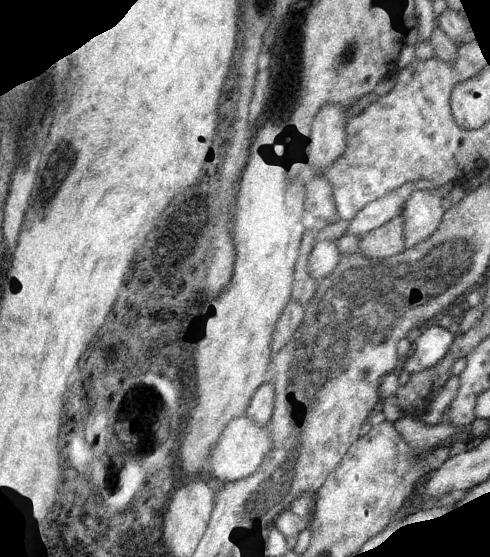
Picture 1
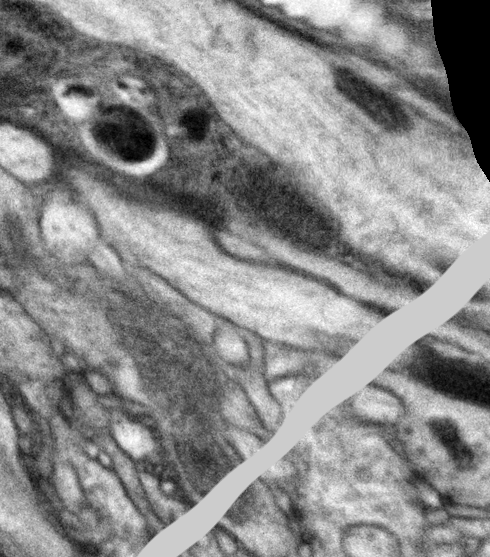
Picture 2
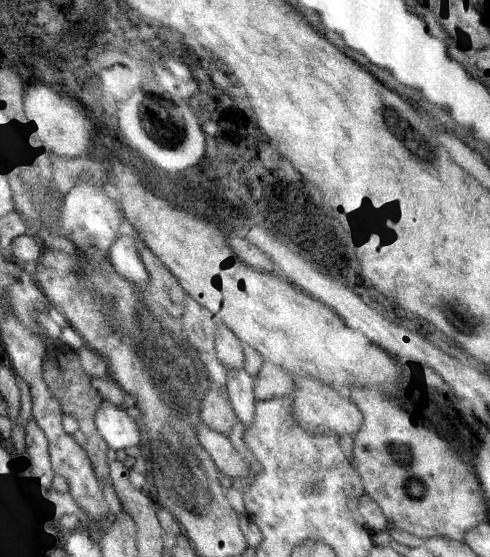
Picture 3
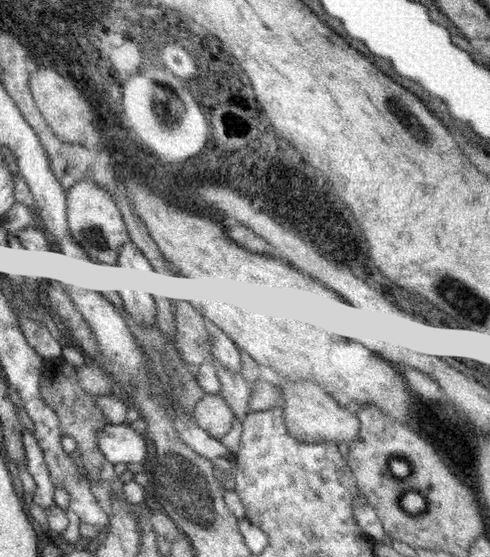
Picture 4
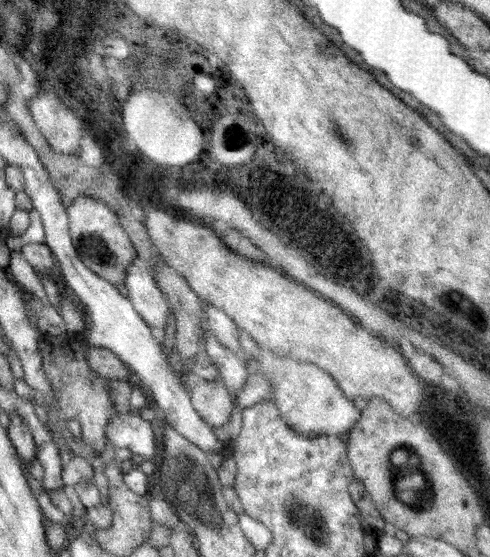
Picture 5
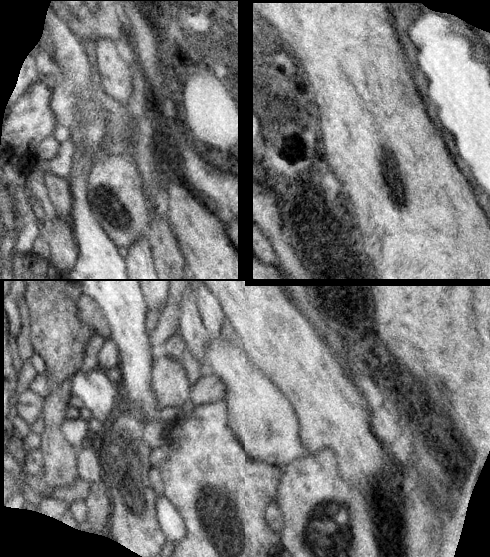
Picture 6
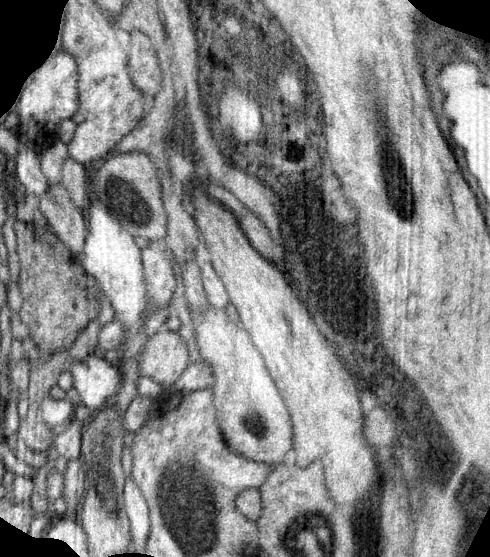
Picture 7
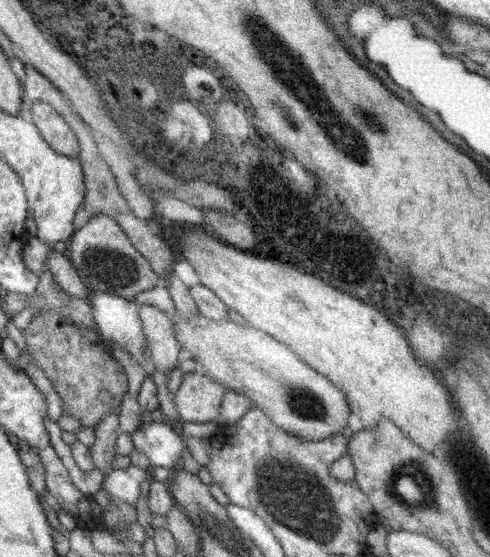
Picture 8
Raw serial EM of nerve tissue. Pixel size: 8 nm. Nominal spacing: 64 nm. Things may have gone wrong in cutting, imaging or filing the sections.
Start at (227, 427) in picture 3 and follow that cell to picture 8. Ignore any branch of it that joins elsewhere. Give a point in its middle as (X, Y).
(199, 398)

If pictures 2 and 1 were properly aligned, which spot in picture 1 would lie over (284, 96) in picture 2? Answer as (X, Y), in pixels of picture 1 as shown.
(65, 269)

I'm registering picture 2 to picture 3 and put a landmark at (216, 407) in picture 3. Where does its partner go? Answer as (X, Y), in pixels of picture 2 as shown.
(230, 399)

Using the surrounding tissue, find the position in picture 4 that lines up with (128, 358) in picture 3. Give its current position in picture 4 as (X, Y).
(125, 374)

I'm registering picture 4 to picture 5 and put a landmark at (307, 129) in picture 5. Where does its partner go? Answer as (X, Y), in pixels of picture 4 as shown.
(310, 116)

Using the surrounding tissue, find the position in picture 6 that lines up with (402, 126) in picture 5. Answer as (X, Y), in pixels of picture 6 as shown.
(453, 194)

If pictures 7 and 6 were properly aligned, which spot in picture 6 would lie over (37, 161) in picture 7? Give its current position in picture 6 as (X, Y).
(27, 187)

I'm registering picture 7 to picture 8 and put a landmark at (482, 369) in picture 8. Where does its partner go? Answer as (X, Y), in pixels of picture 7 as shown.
(416, 466)

